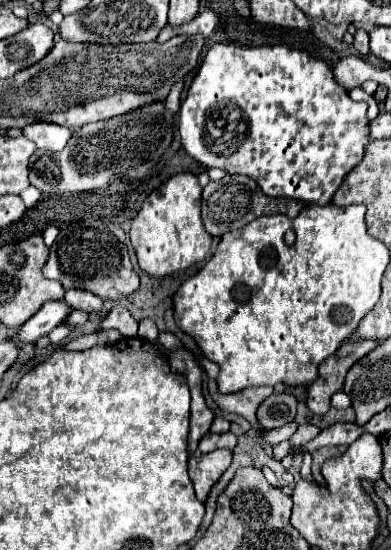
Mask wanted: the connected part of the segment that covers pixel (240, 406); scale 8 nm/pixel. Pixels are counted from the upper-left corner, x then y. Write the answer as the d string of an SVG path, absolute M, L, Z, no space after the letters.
M211 378L207 379L207 386L209 386L209 392L211 392L211 398L215 400L215 404L219 408L241 414L251 424L253 430L259 430L257 416L255 416L255 412L259 408L259 402L269 398L275 392L271 386L257 386L257 388L245 388L245 390L235 392L235 394L219 394L217 384Z

